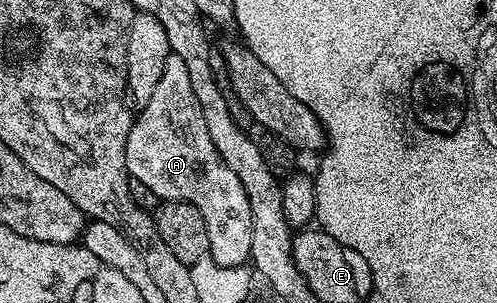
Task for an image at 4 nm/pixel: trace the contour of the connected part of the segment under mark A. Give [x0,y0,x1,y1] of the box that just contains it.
[125,53,253,266]

